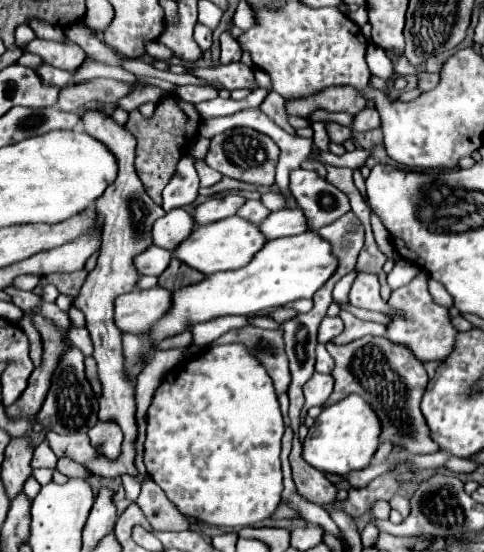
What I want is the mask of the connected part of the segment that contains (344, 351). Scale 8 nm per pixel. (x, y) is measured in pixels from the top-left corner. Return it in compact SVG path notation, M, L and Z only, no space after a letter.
M363 336L349 344L325 344L327 352L335 360L335 390L327 404L335 404L349 394L359 394L371 408L375 408L381 420L381 442L393 442L393 450L411 454L433 454L439 452L439 444L433 442L429 426L419 410L423 390L429 382L423 362L413 358L407 346L397 346L385 336Z

